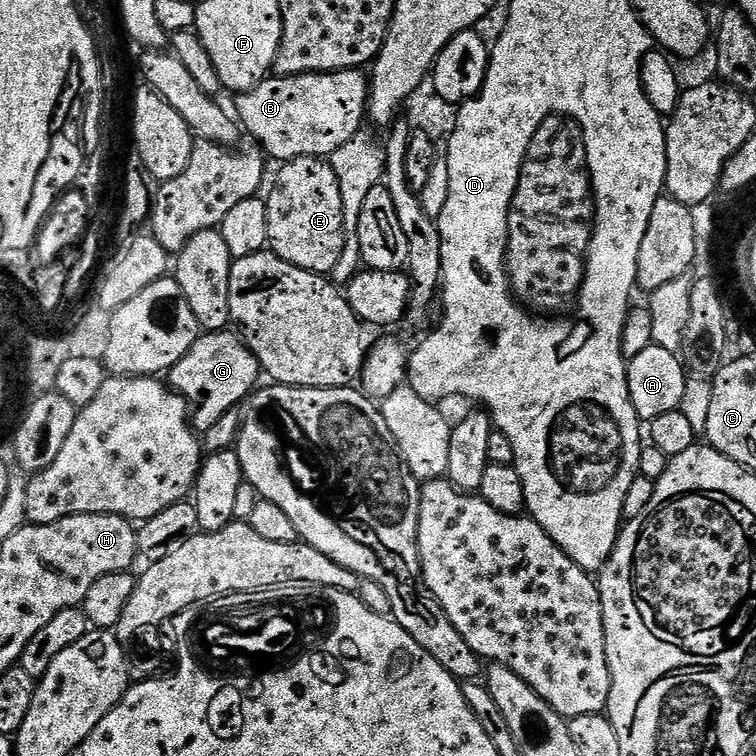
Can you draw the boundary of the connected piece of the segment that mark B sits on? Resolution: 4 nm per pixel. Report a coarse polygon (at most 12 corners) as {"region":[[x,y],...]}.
{"region":[[355,68],[265,78],[235,119],[276,162],[328,158],[361,131]]}

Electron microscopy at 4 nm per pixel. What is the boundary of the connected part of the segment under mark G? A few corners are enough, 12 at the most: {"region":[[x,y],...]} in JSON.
{"region":[[235,331],[204,332],[167,373],[197,433],[262,369]]}

